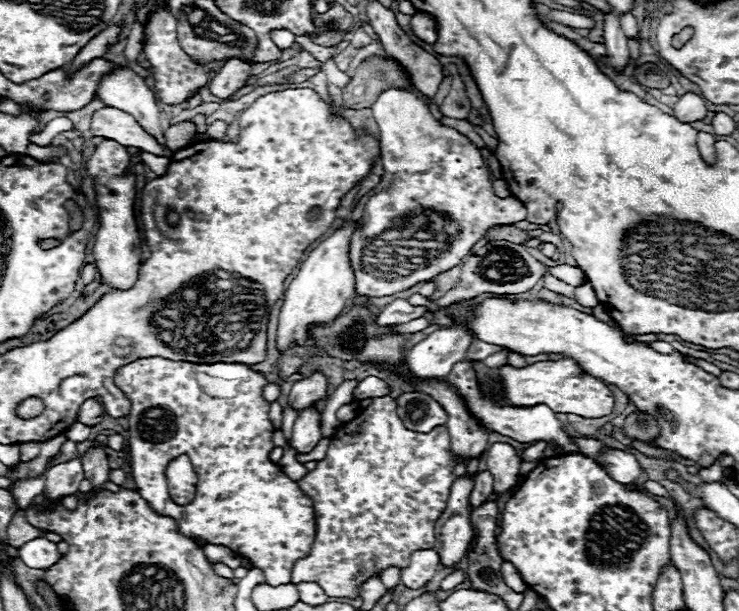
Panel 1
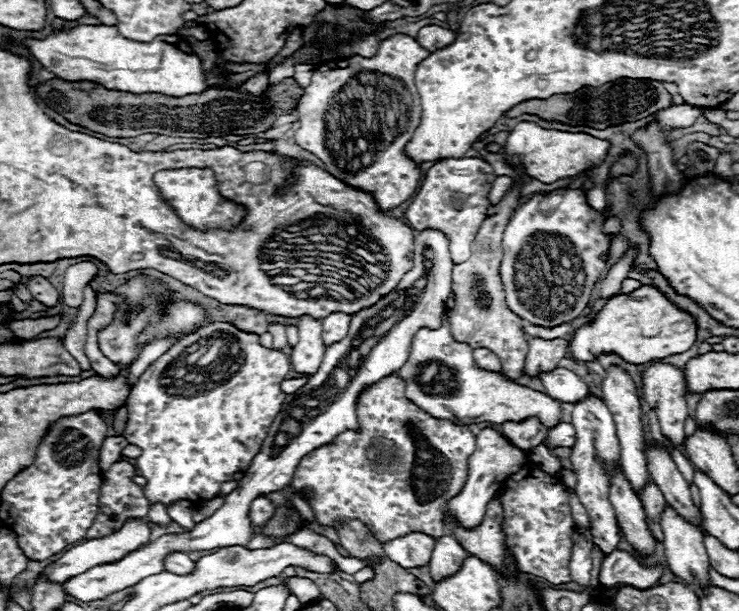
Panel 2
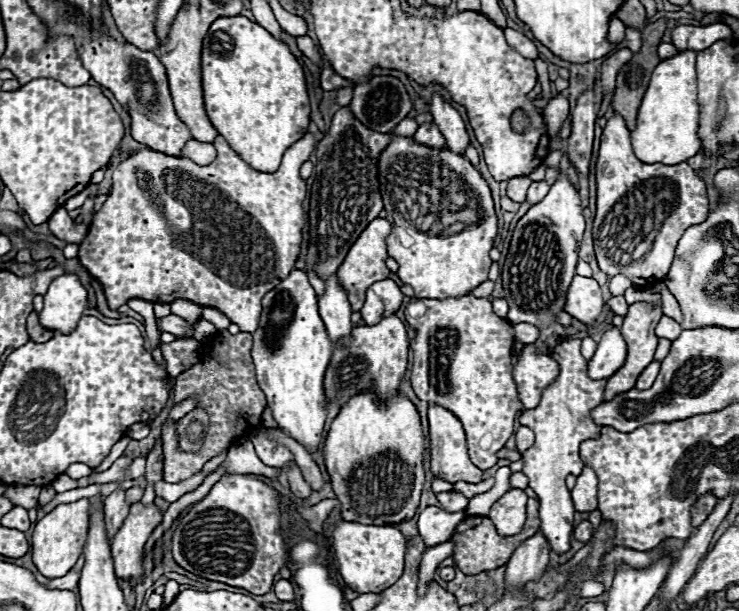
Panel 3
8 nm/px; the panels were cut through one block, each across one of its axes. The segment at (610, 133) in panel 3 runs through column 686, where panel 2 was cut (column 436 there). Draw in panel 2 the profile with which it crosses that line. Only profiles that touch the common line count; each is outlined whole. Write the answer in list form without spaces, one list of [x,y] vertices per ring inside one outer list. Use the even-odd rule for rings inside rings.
[[[448,158],[432,166],[424,182],[420,186],[420,192],[412,200],[406,220],[414,230],[422,228],[438,228],[450,236],[450,256],[456,264],[466,262],[470,258],[470,244],[476,238],[484,218],[486,208],[490,205],[488,192],[494,182],[492,166],[486,164],[480,158]]]

